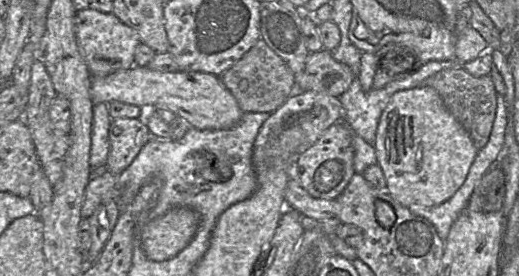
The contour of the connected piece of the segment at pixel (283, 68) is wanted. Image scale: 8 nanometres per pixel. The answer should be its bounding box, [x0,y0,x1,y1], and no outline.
[218,38,297,113]

